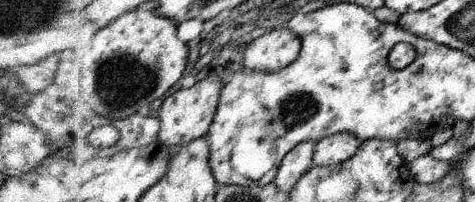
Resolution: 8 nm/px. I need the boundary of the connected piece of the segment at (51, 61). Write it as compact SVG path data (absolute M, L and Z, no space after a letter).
M52 52L49 57L40 62L17 69L17 77L21 79L22 85L25 85L25 89L32 96L39 92L44 93L44 89L53 83L59 59L61 59L61 53Z

